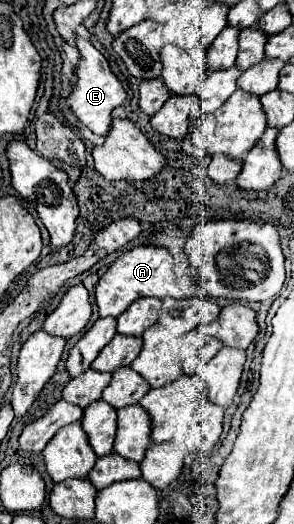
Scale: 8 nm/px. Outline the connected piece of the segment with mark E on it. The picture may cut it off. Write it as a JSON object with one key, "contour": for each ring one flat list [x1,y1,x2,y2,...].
{"contour":[[77,37,75,47,79,49,79,63,75,67,77,83,71,91,71,95,67,97,67,105,73,111,73,115,79,119,81,125,89,127,95,135,105,135,109,131,111,111,115,107,123,105,123,101,127,99,127,93,125,93,123,85,119,83,119,79,113,75,107,59,87,39]]}

